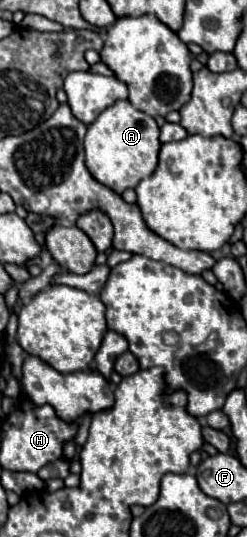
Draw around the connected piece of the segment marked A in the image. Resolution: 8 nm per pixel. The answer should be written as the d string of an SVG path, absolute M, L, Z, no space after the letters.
M116 101L104 109L98 119L88 125L84 139L86 149L86 167L96 181L122 193L128 187L136 187L140 179L152 175L158 163L160 151L160 127L154 117L138 111L130 101Z

